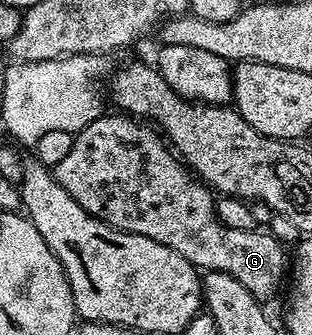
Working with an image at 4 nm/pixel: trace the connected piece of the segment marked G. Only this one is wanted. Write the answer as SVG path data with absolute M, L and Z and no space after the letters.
M112 111L109 117L97 115L85 129L73 136L70 152L62 158L62 163L54 166L54 176L78 207L102 223L121 229L123 233L146 235L146 239L154 239L154 243L162 243L170 247L170 251L178 251L178 255L185 257L197 270L234 275L234 279L238 279L238 283L242 283L242 287L246 287L246 291L261 303L268 303L279 291L280 284L283 281L285 284L285 246L268 231L238 231L222 224L216 218L217 198L213 190L193 175L169 148L165 138L143 120L116 111Z

